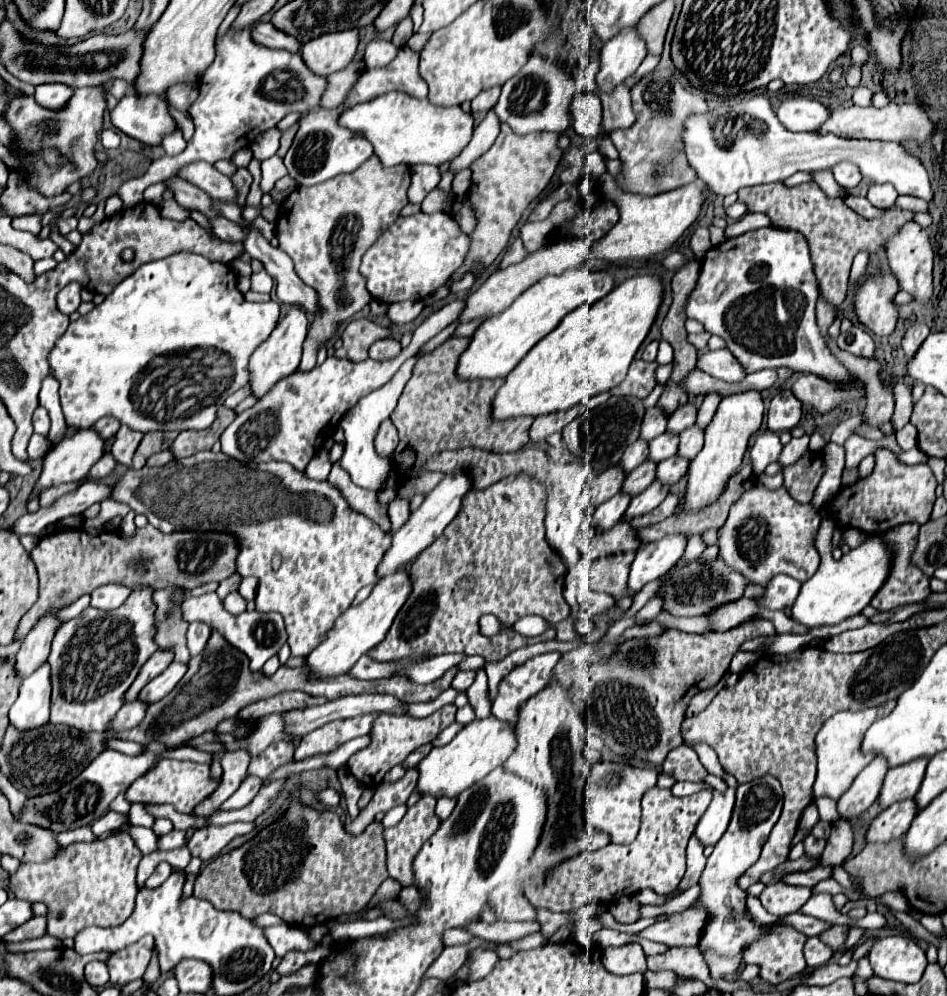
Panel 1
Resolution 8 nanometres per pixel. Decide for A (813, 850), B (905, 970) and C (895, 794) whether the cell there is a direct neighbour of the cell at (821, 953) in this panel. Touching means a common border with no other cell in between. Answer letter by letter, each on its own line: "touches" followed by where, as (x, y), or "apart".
A: apart
B: apart
C: apart

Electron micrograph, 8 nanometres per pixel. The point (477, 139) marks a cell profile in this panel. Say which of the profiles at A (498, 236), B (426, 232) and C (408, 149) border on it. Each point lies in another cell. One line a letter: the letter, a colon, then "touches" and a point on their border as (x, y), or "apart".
A: touches (489, 147)
B: apart
C: touches (463, 147)

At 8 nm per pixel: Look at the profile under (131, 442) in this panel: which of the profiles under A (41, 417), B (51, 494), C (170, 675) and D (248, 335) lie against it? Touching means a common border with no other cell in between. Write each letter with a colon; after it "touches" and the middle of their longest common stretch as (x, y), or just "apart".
A: apart
B: apart
C: apart
D: touches (133, 428)

